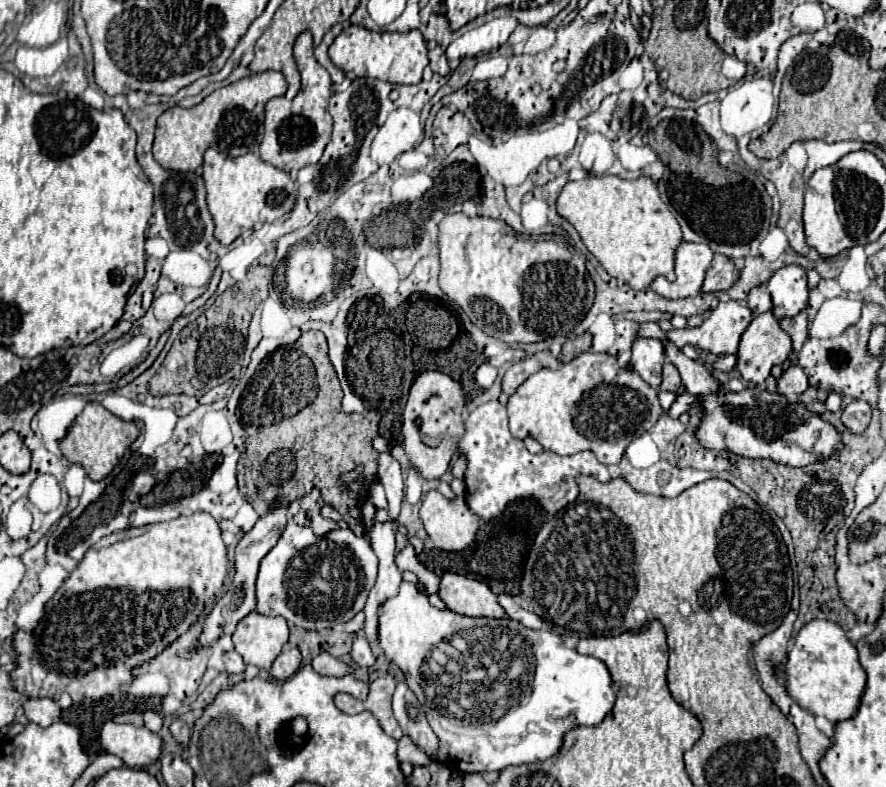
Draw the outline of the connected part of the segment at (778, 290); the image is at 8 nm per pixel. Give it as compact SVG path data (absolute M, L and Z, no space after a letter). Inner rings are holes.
M783 266L767 282L773 300L773 316L777 320L791 318L807 306L807 274L801 266Z

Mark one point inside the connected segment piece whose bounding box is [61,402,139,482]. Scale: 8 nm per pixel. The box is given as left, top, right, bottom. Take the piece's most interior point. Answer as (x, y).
(97, 440)

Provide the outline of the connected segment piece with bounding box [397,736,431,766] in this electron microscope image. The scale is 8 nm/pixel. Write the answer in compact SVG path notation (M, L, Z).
M403 736L399 740L397 758L401 762L411 762L411 764L417 764L417 766L427 766L431 762L429 758L425 758L425 754L421 754L421 750L417 750L417 746L413 746L413 742L407 736Z

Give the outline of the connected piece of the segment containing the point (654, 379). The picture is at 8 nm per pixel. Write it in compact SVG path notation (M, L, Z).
M639 338L633 344L631 366L655 390L659 390L659 384L661 384L663 362L665 362L665 346L661 340Z

